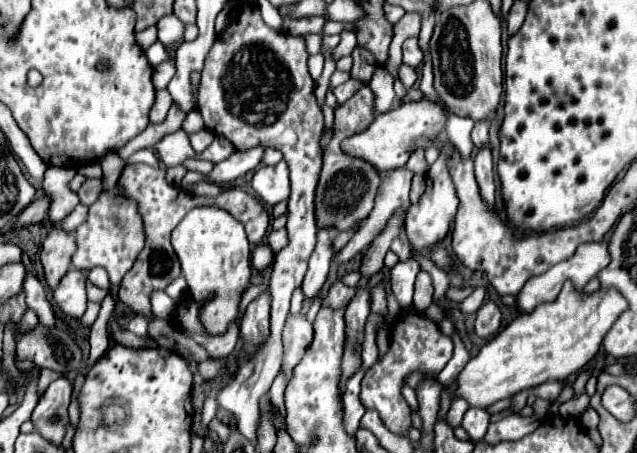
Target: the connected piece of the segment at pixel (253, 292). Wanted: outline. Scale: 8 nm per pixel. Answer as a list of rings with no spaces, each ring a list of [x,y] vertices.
[[[265,284],[260,285],[251,285],[243,294],[241,303],[239,306],[240,314],[239,318],[243,315],[245,309],[247,308],[248,304],[252,302],[252,300],[256,299],[260,294],[268,290],[268,286]]]

